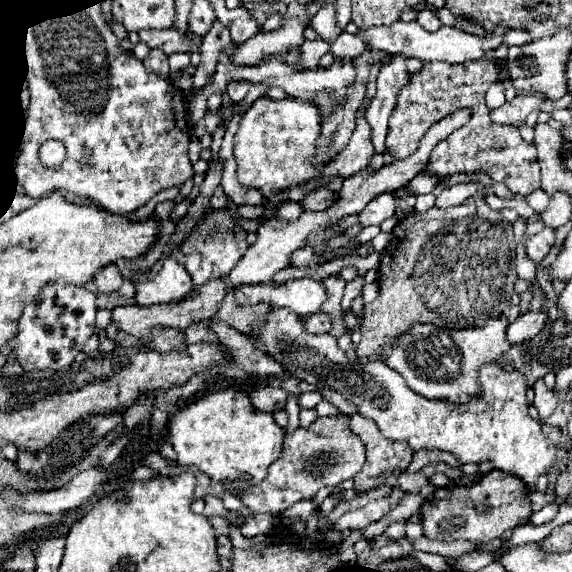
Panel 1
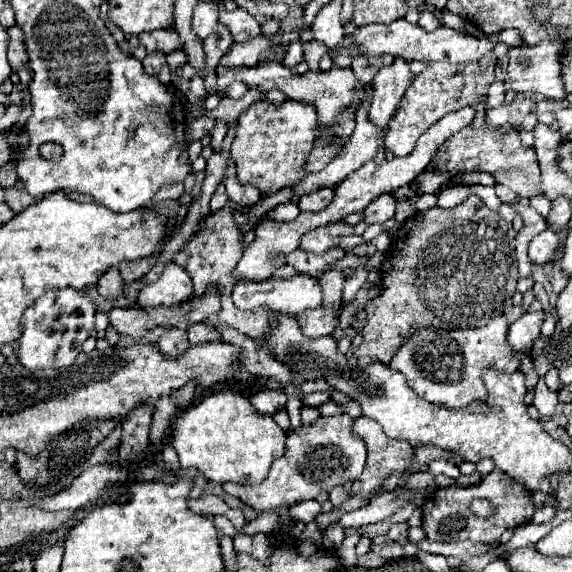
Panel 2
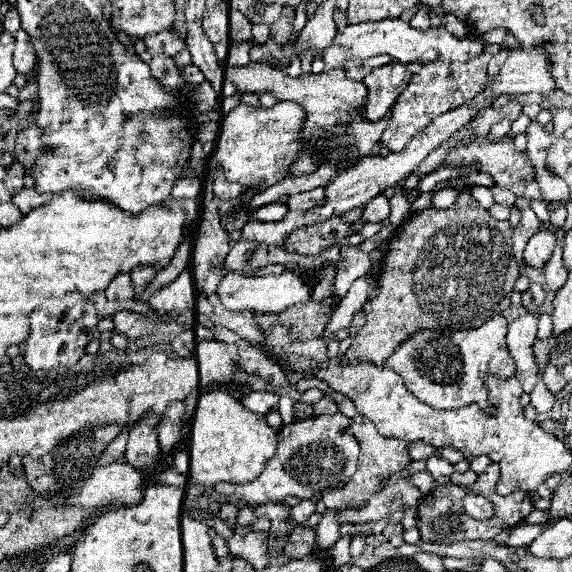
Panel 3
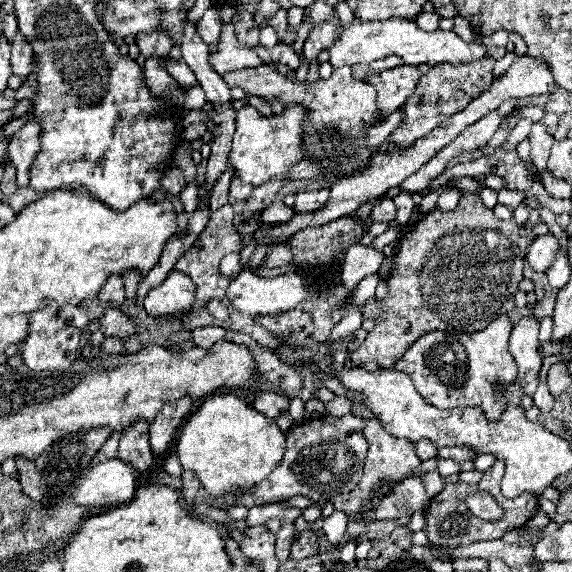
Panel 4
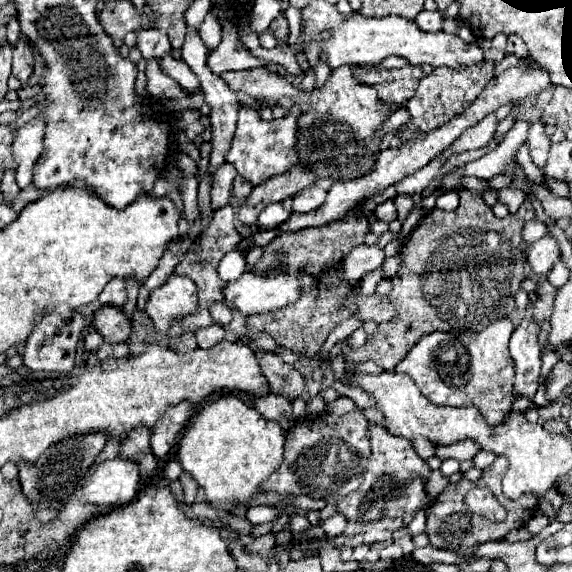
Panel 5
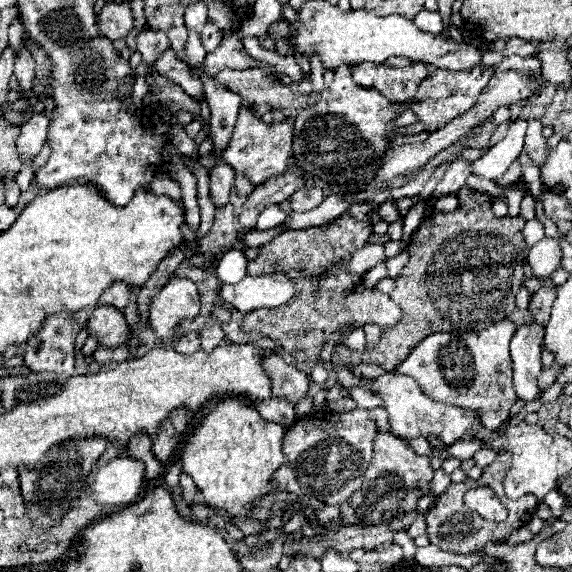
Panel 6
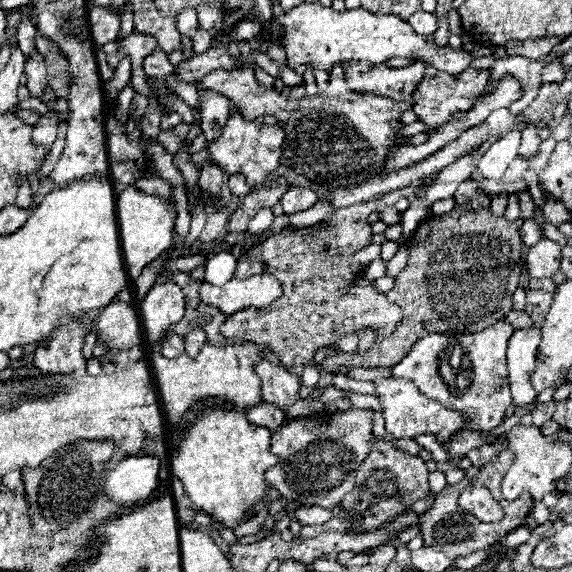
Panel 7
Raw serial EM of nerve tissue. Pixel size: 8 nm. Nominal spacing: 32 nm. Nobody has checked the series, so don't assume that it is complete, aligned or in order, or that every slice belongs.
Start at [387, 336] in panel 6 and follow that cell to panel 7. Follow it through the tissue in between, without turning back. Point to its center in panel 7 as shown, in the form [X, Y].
[463, 267]

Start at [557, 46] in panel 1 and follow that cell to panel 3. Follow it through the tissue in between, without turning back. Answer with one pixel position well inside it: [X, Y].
[528, 71]

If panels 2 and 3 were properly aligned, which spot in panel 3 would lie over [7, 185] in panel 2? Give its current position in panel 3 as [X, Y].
[14, 186]

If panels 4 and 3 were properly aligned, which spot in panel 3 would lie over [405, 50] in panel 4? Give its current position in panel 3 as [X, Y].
[398, 49]

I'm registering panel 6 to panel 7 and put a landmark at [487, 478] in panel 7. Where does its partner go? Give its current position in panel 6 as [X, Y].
[491, 477]

